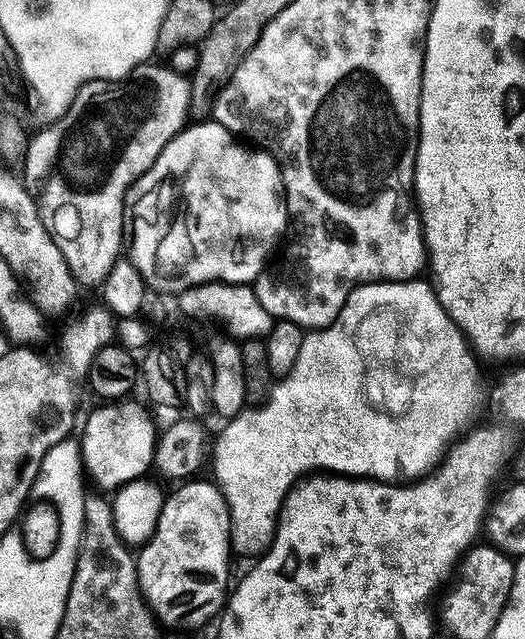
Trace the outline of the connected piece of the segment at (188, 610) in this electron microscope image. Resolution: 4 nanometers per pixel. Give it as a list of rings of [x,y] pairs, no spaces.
[[[184,481],[163,500],[155,530],[138,551],[135,567],[151,613],[160,623],[203,622],[222,611],[229,594],[227,561],[233,558],[231,513],[214,481]]]

